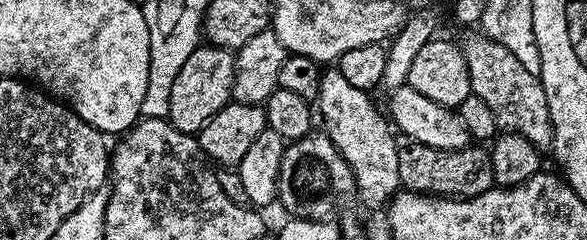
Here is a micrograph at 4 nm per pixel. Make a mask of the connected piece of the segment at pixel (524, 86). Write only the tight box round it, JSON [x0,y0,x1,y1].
[460,36,553,151]

